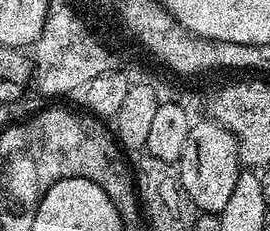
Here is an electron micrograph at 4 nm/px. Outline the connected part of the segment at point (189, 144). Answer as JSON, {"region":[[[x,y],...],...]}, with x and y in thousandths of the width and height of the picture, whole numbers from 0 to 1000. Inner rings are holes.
{"region":[[[781,506],[744,519],[741,532],[737,519],[711,528],[700,597],[685,606],[685,645],[670,645],[656,719],[670,801],[685,801],[685,835],[700,835],[726,900],[752,922],[826,918],[893,745],[885,632],[870,584]]]}

